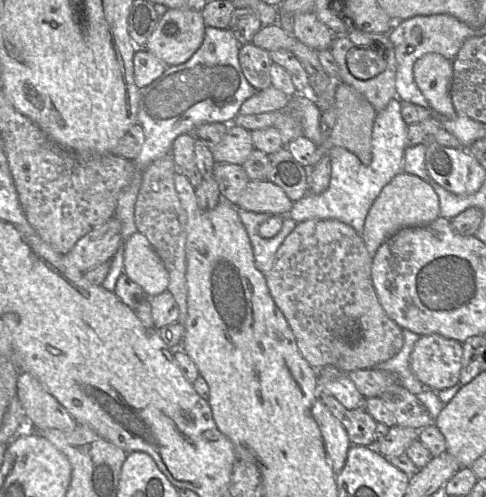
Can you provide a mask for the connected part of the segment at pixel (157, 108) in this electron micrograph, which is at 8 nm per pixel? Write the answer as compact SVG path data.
M206 26L201 46L186 62L168 66L151 84L139 89L137 123L143 128L145 140L136 158L130 184L122 191L114 212L121 223L121 235L126 240L138 232L134 220L135 202L141 185L141 175L153 161L169 154L173 141L205 122L230 124L245 100L255 89L245 78L238 60L240 44L229 29Z

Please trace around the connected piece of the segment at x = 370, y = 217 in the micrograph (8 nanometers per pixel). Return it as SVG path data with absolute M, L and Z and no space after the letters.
M405 172L396 175L380 192L366 216L362 238L367 251L374 256L378 248L403 228L420 227L440 217L439 199L423 179Z

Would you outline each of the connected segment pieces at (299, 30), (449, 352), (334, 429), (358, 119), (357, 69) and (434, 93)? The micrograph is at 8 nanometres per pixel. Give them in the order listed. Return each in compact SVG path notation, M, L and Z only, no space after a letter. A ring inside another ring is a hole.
M299 13L293 16L294 36L316 51L329 50L335 35L314 13Z
M439 334L420 336L410 355L415 377L431 390L448 389L459 383L462 344Z
M316 397L311 406L311 414L319 426L326 454L337 474L343 468L351 446L348 433L319 397Z
M340 83L334 108L336 123L327 139L332 147L342 147L366 165L372 161L372 131L377 115L371 103L356 89Z
M379 42L368 47L350 49L346 56L350 73L360 79L369 80L386 69L385 49Z
M428 53L413 66L415 82L432 111L449 118L457 116L451 99L452 62L438 53Z

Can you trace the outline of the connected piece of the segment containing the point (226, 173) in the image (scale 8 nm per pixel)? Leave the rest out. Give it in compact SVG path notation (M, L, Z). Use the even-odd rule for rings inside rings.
M216 164L214 167L214 178L222 198L238 207L238 200L250 181L241 165Z

